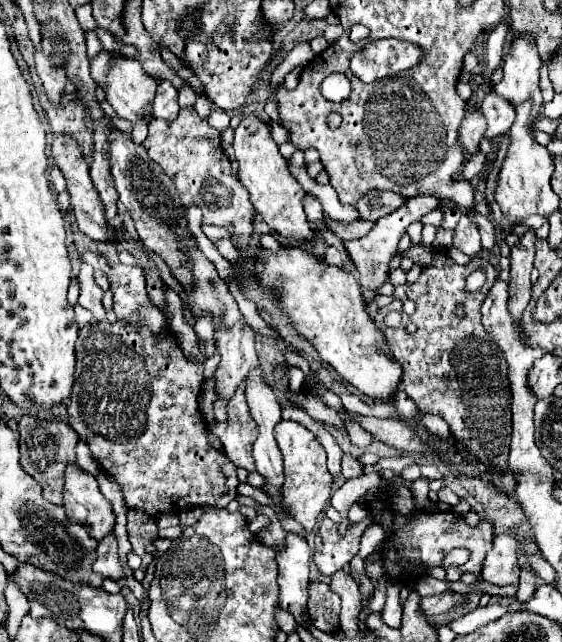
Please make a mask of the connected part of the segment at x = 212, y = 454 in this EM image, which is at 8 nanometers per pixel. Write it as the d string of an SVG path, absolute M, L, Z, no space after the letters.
M118 319L116 323L104 323L104 327L94 323L94 325L86 325L78 331L78 341L76 341L76 383L74 383L74 389L72 389L72 397L68 401L68 415L70 415L68 423L70 423L70 427L90 447L92 455L100 461L102 469L118 481L118 485L124 493L124 501L130 509L142 509L150 517L156 517L160 513L180 513L182 509L192 507L192 505L226 507L238 495L236 493L238 479L236 479L236 467L226 459L224 451L210 445L208 433L206 433L206 423L204 423L204 417L198 409L198 395L200 395L200 387L204 383L204 361L188 359L182 353L182 349L180 349L174 335L166 335L166 333L152 335L150 333L150 347L144 347L144 345L146 345L146 331L140 331L136 325L126 323L126 319Z

